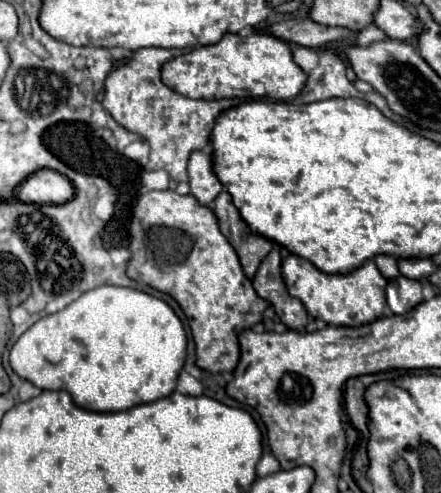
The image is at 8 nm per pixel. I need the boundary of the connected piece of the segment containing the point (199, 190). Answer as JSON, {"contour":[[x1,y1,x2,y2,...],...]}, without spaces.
{"contour":[[195,150,189,158,187,172,189,172,191,194,201,204,211,206,215,196,223,190,223,184,219,182,219,178,215,176,215,170,213,170,213,156,203,150]]}

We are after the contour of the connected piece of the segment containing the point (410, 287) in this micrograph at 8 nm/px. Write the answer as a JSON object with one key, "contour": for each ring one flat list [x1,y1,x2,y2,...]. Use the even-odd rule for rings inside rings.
{"contour":[[397,276,397,278,389,280,389,284,387,284,387,304,393,310,393,314,405,314,421,302,423,302,421,282,405,278,405,276]]}

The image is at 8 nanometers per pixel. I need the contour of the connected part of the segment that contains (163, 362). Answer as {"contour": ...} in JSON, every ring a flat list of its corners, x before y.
{"contour":[[97,286,83,292,61,312,37,320,11,348,9,364,41,390,65,390,73,402,93,412,119,412,139,404,167,398,179,378,187,356,187,334,173,308,147,292,125,286]]}

